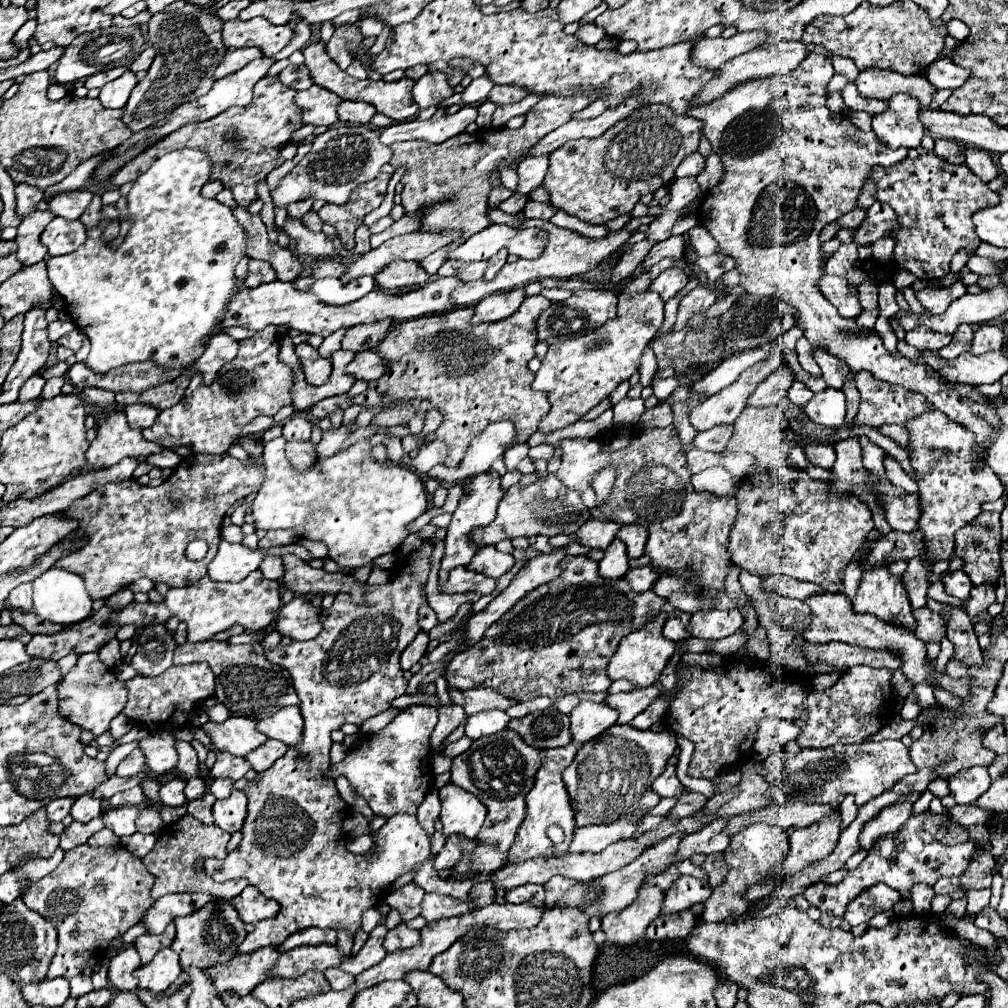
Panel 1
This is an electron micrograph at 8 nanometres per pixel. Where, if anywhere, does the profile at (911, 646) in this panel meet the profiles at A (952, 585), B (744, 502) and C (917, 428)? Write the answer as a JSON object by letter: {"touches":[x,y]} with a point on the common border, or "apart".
{"A":"apart","B":{"touches":[832,592]},"C":"apart"}

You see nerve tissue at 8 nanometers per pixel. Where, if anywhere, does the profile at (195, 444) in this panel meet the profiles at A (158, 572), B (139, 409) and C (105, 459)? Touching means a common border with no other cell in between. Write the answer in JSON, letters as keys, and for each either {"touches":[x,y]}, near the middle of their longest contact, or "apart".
{"A":{"touches":[210,454]},"B":{"touches":[153,423]},"C":{"touches":[150,441]}}

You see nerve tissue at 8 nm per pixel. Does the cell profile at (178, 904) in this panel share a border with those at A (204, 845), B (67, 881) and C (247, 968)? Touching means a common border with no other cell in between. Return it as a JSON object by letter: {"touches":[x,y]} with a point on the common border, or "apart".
{"A":{"touches":[190,893]},"B":{"touches":[147,910]},"C":"apart"}

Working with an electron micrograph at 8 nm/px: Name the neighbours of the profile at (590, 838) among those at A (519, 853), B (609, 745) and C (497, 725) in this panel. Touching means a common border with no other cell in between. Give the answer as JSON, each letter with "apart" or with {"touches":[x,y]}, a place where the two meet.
{"A":{"touches":[571,840]},"B":{"touches":[608,823]},"C":"apart"}

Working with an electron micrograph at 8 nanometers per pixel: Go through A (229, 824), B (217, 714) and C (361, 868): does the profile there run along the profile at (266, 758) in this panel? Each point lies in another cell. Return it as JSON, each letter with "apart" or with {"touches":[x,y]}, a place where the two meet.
{"A":"apart","B":"apart","C":{"touches":[275,761]}}

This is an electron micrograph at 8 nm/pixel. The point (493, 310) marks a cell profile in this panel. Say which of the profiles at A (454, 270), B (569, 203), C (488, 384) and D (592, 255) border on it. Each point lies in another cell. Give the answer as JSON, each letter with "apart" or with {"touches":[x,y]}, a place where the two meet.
{"A":"apart","B":"apart","C":{"touches":[495,320]},"D":{"touches":[498,292]}}

